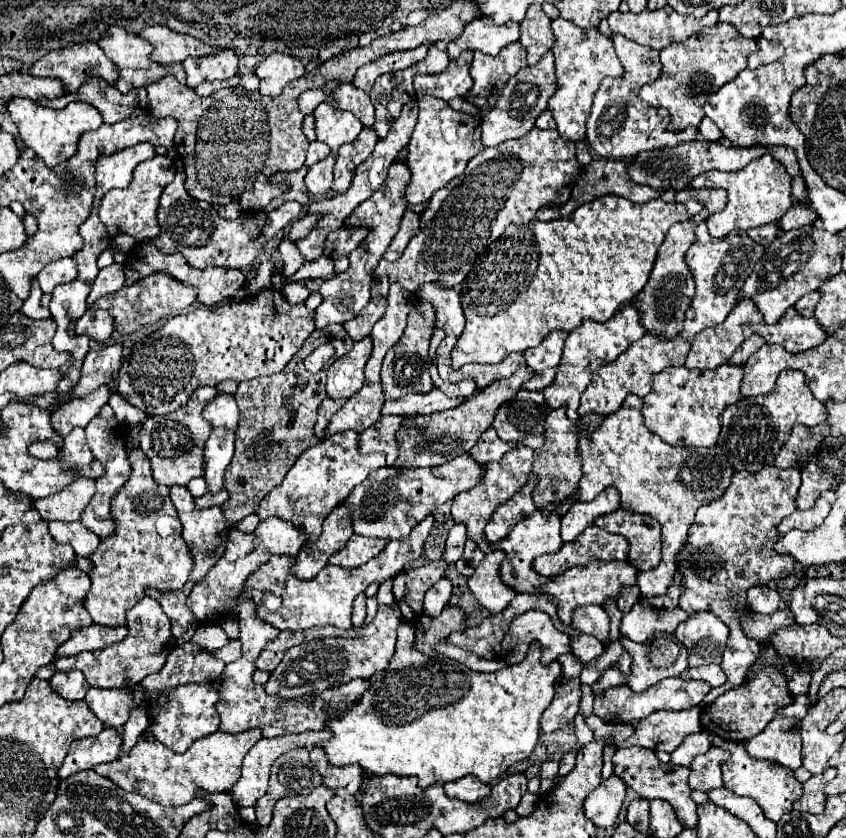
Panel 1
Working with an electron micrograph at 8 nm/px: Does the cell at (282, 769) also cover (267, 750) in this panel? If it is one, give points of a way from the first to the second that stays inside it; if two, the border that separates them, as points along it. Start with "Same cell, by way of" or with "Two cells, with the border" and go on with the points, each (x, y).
Two cells, with the border (254, 806), (258, 799), (266, 794), (274, 761), (284, 755), (284, 753), (289, 753), (296, 749), (306, 748), (309, 750)

